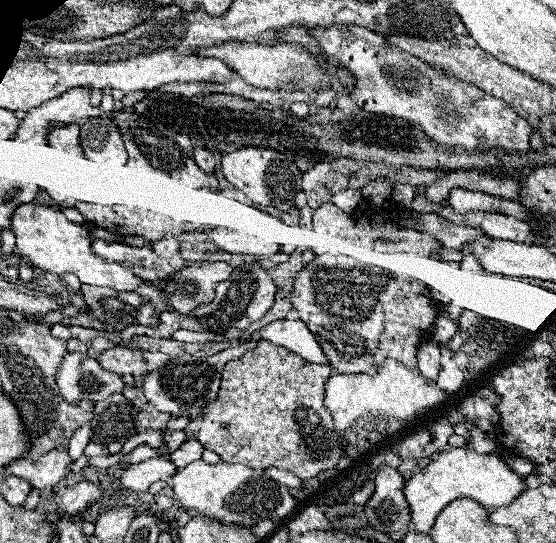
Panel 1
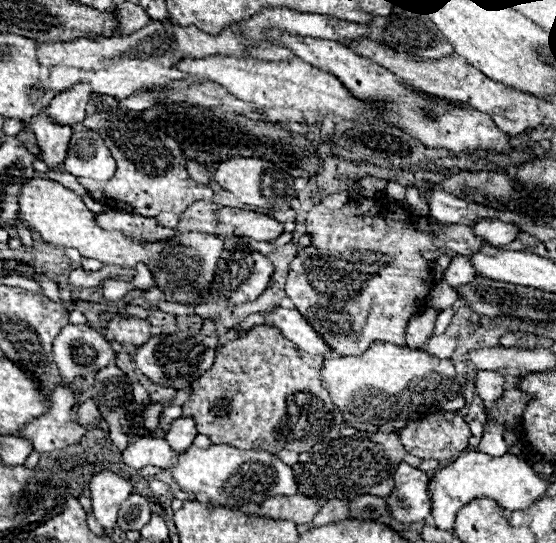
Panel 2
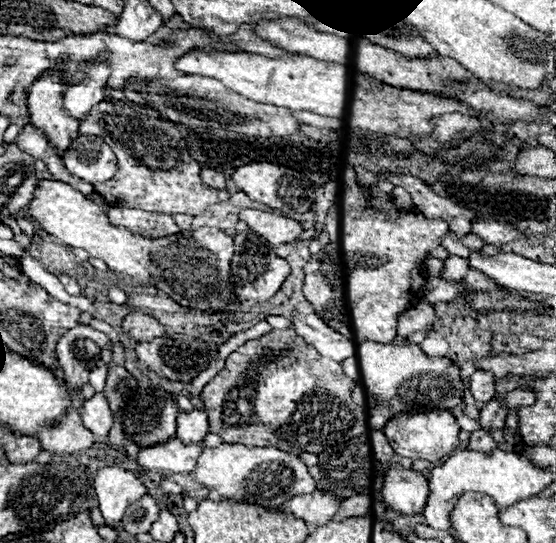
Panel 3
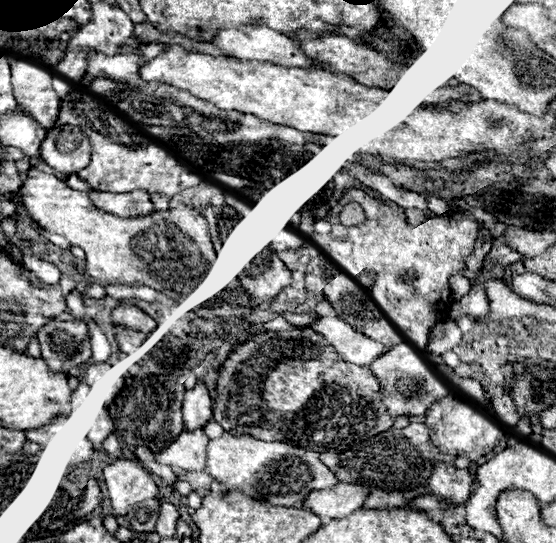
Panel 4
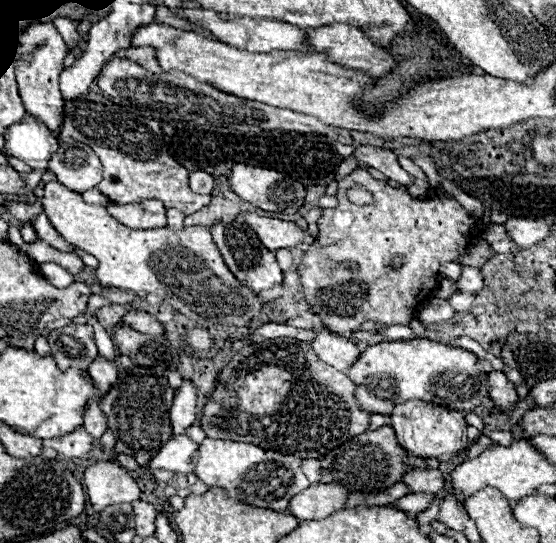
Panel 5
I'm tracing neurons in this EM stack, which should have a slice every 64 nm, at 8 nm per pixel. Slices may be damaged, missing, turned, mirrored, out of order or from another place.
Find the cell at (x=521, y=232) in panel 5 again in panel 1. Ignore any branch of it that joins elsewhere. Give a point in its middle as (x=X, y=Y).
(x=501, y=228)

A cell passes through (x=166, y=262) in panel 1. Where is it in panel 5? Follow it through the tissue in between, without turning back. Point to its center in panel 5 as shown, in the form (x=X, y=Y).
(x=150, y=214)

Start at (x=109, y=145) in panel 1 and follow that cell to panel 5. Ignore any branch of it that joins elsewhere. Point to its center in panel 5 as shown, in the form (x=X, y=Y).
(x=76, y=165)

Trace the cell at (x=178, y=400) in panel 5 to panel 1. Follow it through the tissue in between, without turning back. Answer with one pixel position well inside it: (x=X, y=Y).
(x=190, y=452)

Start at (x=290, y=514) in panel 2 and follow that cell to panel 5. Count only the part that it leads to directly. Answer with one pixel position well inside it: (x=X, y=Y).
(x=321, y=501)

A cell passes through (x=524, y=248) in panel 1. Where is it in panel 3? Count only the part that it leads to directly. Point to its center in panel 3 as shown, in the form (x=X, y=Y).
(x=513, y=271)

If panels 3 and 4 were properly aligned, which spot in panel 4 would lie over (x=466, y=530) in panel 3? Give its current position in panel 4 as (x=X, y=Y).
(x=507, y=531)

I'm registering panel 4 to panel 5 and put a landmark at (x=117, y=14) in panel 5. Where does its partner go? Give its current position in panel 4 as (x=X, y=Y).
(x=96, y=24)

